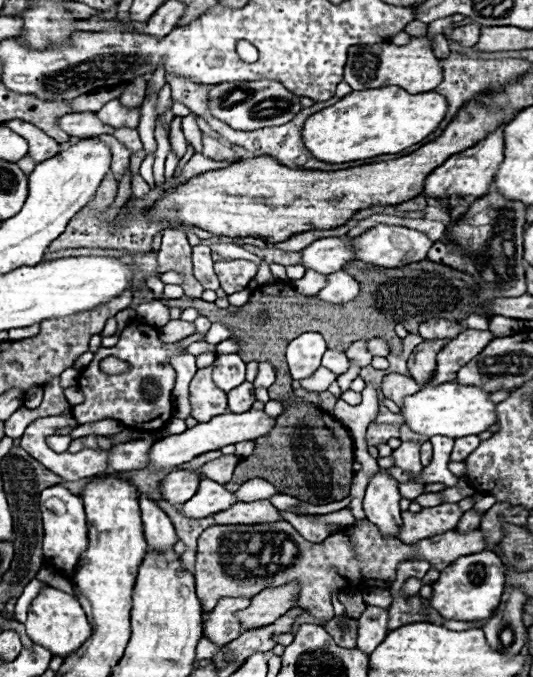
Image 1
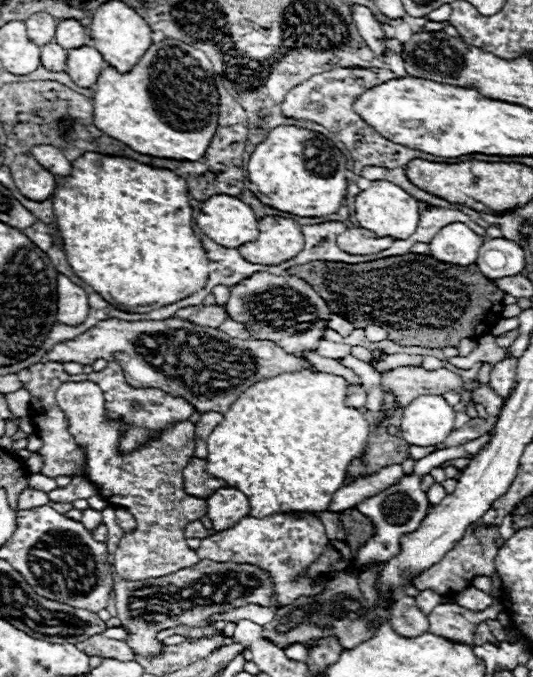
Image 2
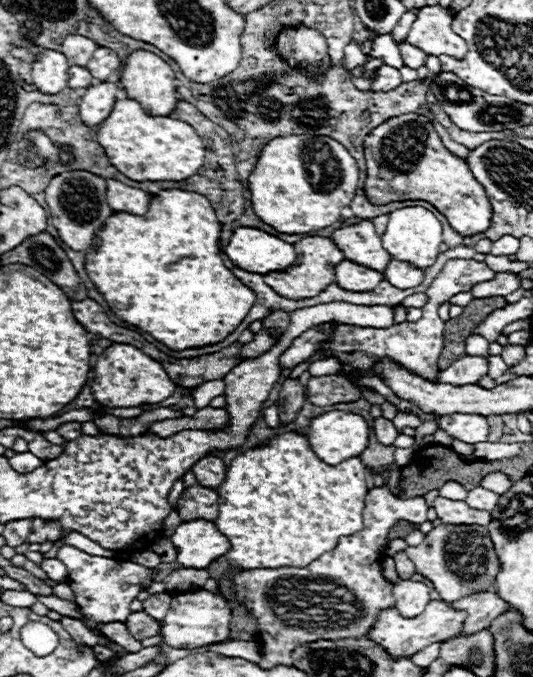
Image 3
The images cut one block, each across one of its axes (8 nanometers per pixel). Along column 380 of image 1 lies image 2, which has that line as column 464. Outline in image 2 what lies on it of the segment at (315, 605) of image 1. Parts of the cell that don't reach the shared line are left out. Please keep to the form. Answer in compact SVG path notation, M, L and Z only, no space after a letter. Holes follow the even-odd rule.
M474 524L466 530L462 542L458 542L458 546L454 546L454 550L450 550L450 554L446 554L446 558L442 558L442 562L438 562L436 566L432 566L430 570L422 572L418 578L412 578L412 586L418 590L434 590L442 596L450 596L456 594L464 588L470 586L474 576L490 576L494 574L494 558L498 554L498 546L496 540L500 538L498 534L498 526L484 526L484 524Z

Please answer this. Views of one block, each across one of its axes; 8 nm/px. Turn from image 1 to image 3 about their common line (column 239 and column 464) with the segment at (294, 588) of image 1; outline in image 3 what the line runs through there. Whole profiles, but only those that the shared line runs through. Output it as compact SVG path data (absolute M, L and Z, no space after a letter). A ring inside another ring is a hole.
M432 600L426 606L426 610L422 614L418 614L416 618L402 618L394 608L388 608L388 610L382 610L378 614L378 620L366 638L372 640L374 644L382 646L386 650L386 654L394 660L396 658L410 658L412 654L420 652L422 648L426 648L434 642L444 642L446 638L458 636L462 632L464 618L466 618L466 614L462 610L454 610L446 602L438 602L438 600Z

